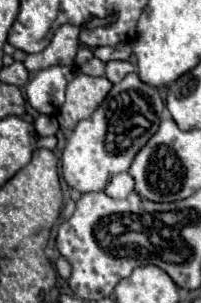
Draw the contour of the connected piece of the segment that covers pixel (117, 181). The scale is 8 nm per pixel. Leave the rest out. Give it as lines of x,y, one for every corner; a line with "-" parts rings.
127,172
115,174
103,192
109,194
111,198
125,198
133,192
133,178

